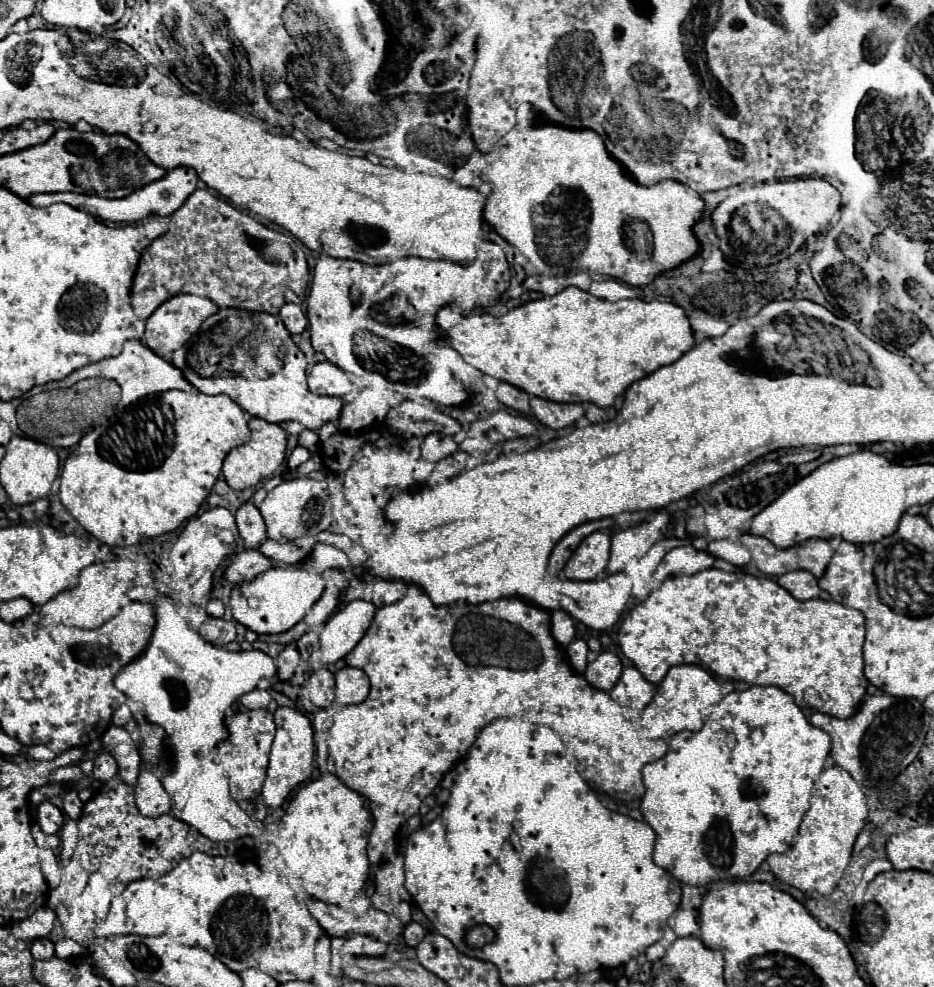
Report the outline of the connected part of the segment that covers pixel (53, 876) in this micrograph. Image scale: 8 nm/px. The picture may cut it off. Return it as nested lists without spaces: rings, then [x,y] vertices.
[[[41,849],[39,851],[39,863],[41,863],[41,871],[47,879],[47,883],[51,887],[57,887],[59,885],[59,879],[61,879],[61,861],[57,859],[57,855],[51,851],[51,849]]]

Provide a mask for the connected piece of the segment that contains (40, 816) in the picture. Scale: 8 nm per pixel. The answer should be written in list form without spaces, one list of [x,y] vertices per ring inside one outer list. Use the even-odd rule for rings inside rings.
[[[45,799],[45,801],[39,803],[39,807],[37,807],[37,825],[45,833],[59,833],[63,823],[65,823],[63,813],[51,801]]]

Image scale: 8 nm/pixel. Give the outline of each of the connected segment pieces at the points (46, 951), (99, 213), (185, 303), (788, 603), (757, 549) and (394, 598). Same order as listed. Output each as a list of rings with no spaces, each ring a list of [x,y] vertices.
[[[35,939],[31,941],[31,947],[29,947],[33,959],[49,959],[53,955],[53,943],[49,939]]]
[[[175,167],[175,169],[169,169],[163,179],[157,179],[155,183],[149,183],[149,185],[133,191],[131,195],[123,197],[123,199],[105,199],[105,197],[99,197],[99,195],[79,195],[79,193],[65,191],[65,193],[35,193],[27,201],[35,207],[47,207],[47,205],[53,205],[53,203],[67,203],[71,207],[87,211],[89,215],[95,215],[101,221],[111,221],[111,223],[141,221],[141,219],[149,217],[151,213],[173,215],[185,203],[185,199],[195,191],[197,179],[199,177],[191,167]]]
[[[179,293],[179,295],[171,295],[171,299],[163,301],[155,311],[153,315],[145,321],[145,337],[143,337],[143,343],[147,343],[147,347],[151,347],[151,351],[155,351],[157,355],[163,355],[165,359],[175,351],[179,349],[197,329],[199,325],[211,315],[215,313],[219,307],[207,299],[207,297],[201,297],[201,295],[191,295],[191,293]]]
[[[715,567],[697,571],[693,575],[671,575],[661,587],[651,591],[645,601],[637,603],[623,620],[617,641],[623,655],[643,673],[643,677],[659,685],[667,669],[677,663],[701,663],[701,653],[711,651],[711,639],[721,643],[723,649],[715,653],[713,663],[707,667],[727,679],[747,681],[751,685],[777,685],[795,697],[799,707],[809,705],[807,693],[817,693],[817,711],[833,717],[849,717],[859,699],[865,695],[867,679],[863,677],[861,647],[865,641],[863,613],[847,605],[823,599],[799,601],[769,577],[753,577],[745,571],[721,571]]]
[[[745,533],[739,539],[749,549],[757,569],[771,577],[785,575],[787,571],[805,569],[819,579],[823,577],[823,571],[827,569],[827,563],[833,555],[833,549],[825,539],[811,539],[789,549],[779,549],[771,541],[755,537],[751,533]]]
[[[379,579],[379,581],[373,583],[371,603],[375,603],[375,607],[379,609],[379,607],[385,607],[387,603],[397,603],[399,599],[403,599],[405,593],[407,593],[407,583]]]

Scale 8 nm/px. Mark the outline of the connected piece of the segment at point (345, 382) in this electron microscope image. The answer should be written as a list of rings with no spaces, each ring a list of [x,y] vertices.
[[[321,361],[309,369],[309,391],[317,395],[343,397],[351,391],[351,381],[343,369],[329,361]]]

